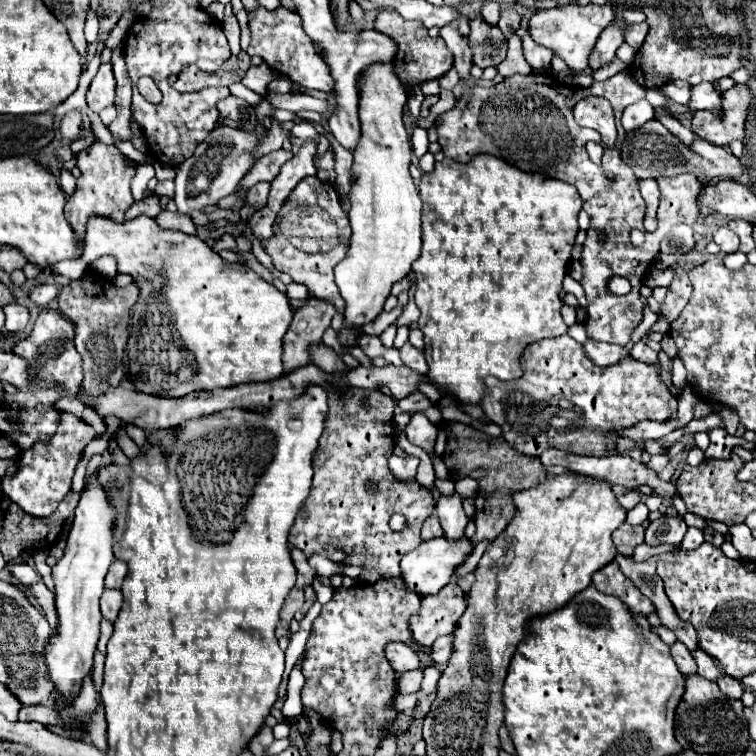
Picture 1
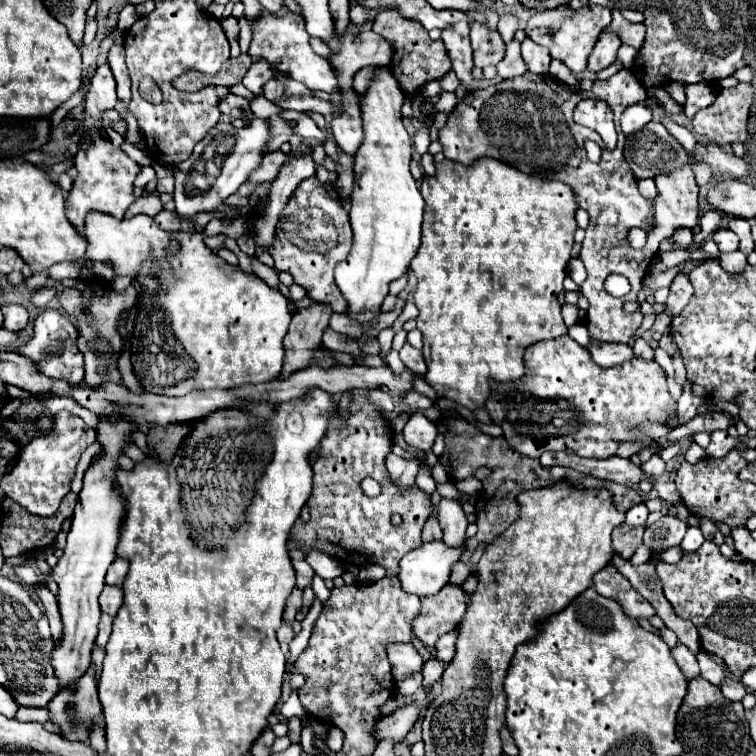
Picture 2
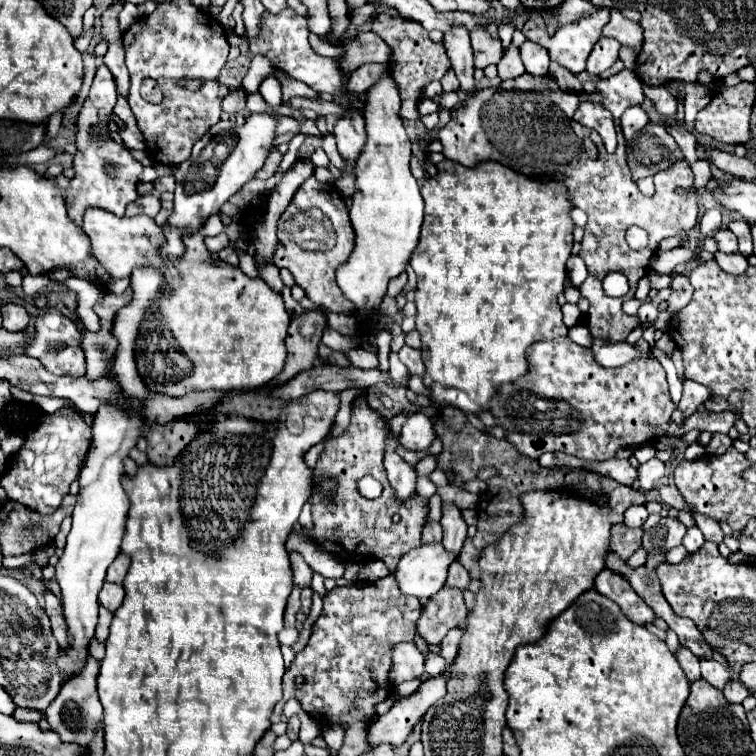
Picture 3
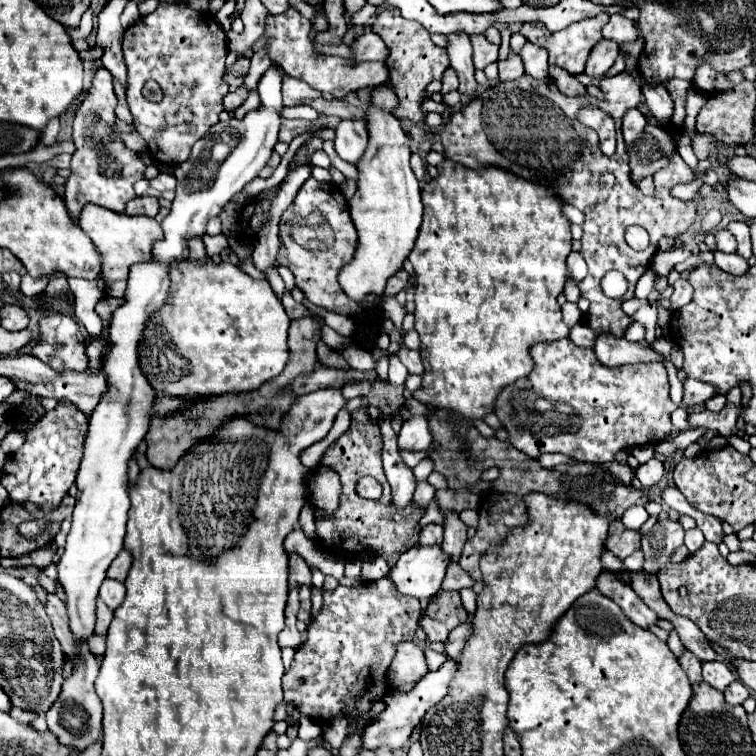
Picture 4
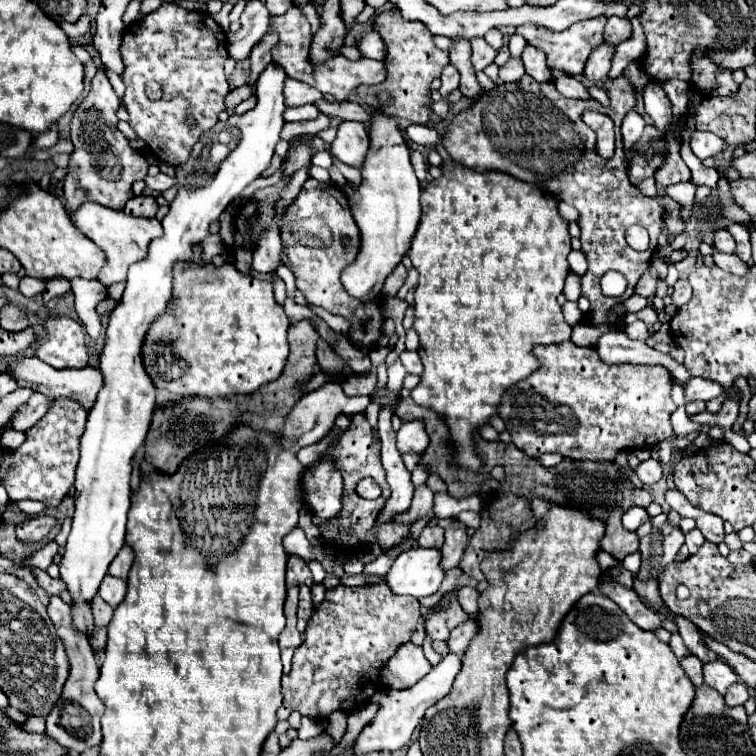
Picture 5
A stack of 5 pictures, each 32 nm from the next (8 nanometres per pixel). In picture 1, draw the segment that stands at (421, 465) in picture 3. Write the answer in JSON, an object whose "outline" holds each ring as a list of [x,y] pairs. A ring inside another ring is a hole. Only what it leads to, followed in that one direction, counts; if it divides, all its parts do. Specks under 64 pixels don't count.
{"outline":[[[422,412],[412,414],[412,418],[410,418],[408,426],[404,428],[404,432],[406,432],[406,438],[408,438],[410,444],[424,448],[431,460],[434,460],[433,448],[434,442],[436,442],[436,426]]]}

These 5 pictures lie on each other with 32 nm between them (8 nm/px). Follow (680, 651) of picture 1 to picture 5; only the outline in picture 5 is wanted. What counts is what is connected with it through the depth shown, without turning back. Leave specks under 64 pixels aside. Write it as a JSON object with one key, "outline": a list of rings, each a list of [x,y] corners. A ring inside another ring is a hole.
{"outline":[[[688,656],[688,658],[684,658],[680,664],[682,664],[684,672],[688,674],[688,678],[692,680],[694,686],[702,686],[702,684],[704,684],[704,678],[702,678],[702,666],[704,666],[704,664],[702,664],[696,656]]]}

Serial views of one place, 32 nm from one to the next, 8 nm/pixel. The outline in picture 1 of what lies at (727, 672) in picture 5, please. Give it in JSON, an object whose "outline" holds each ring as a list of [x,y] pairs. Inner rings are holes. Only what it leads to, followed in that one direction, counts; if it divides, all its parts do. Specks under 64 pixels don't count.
{"outline":[[[694,650],[694,658],[696,658],[696,664],[698,664],[698,674],[702,678],[710,680],[710,682],[718,682],[718,678],[722,676],[720,664],[702,650]]]}

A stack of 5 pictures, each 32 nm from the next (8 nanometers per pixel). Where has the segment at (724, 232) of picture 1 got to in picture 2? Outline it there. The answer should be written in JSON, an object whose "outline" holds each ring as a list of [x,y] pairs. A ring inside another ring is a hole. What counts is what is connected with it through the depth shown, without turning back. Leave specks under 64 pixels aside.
{"outline":[[[720,228],[714,234],[714,242],[718,244],[720,252],[734,252],[734,250],[738,250],[738,236],[728,228]]]}

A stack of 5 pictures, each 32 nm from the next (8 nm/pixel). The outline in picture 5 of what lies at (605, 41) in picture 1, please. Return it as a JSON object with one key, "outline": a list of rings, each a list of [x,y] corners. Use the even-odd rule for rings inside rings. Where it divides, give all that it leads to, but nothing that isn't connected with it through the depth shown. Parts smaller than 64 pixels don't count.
{"outline":[[[602,44],[600,48],[596,48],[596,52],[592,52],[592,56],[588,58],[588,64],[584,68],[584,76],[592,84],[600,84],[608,78],[612,54],[614,54],[614,46],[608,46],[608,44]]]}

